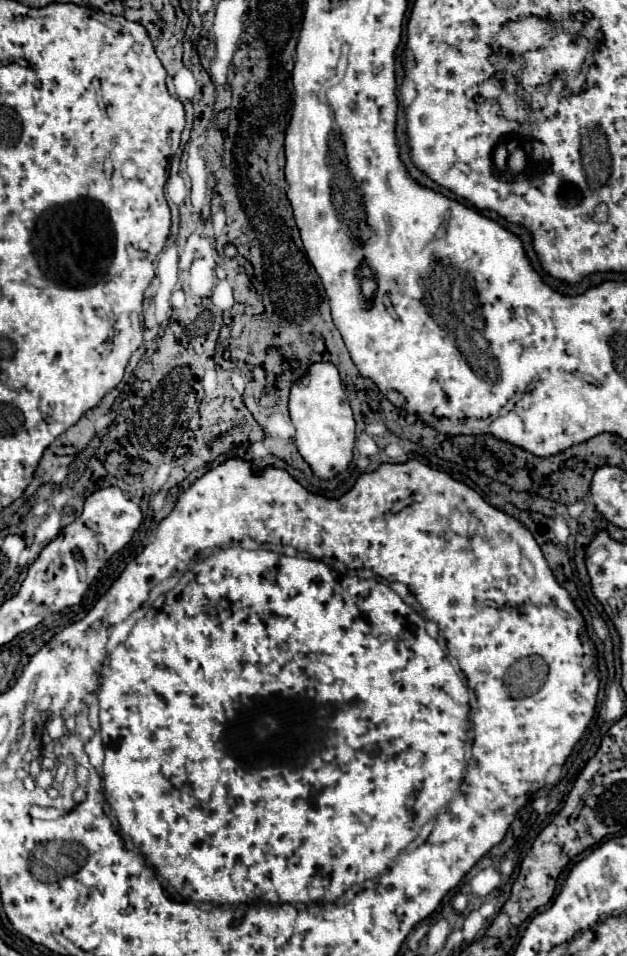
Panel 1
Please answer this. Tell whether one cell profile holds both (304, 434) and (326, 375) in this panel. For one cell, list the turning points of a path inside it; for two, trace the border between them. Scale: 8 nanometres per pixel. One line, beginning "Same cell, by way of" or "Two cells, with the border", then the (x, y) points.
Same cell, by way of (314, 393)

